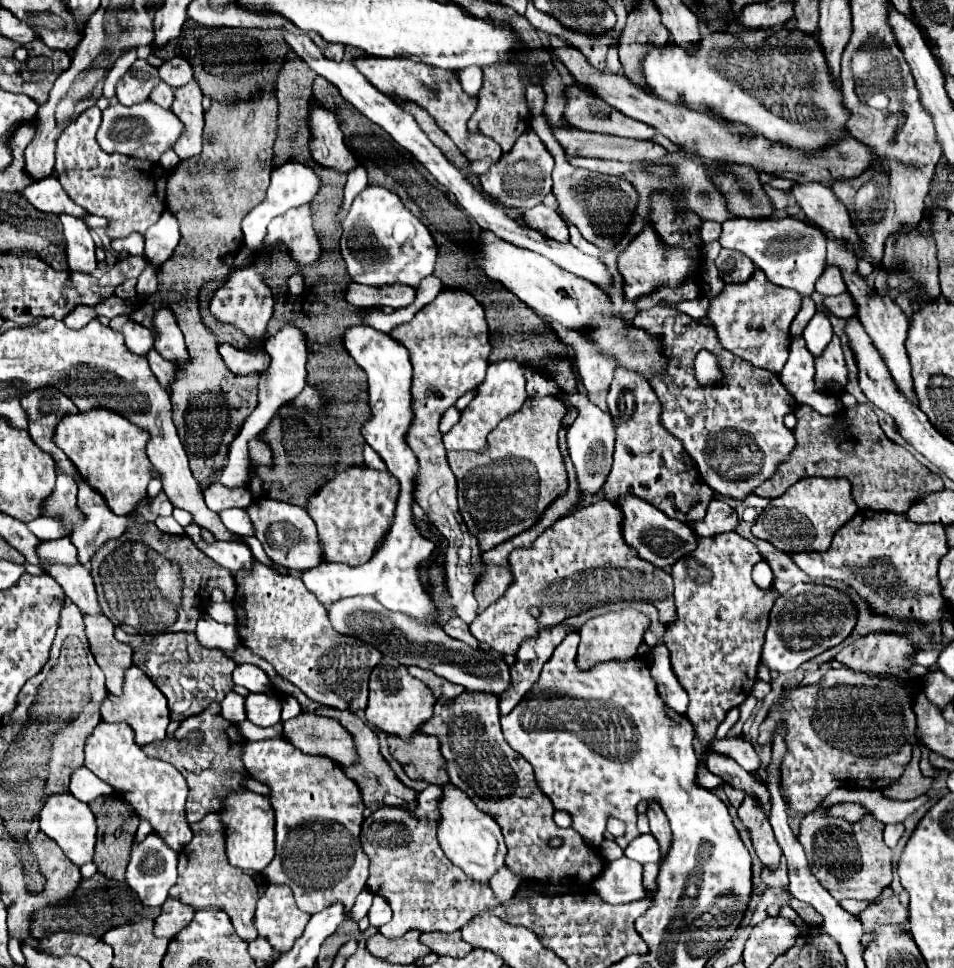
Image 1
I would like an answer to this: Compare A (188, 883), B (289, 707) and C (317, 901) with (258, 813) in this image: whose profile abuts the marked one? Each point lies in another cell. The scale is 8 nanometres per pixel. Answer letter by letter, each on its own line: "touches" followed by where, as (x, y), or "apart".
A: touches (225, 851)
B: apart
C: touches (274, 831)

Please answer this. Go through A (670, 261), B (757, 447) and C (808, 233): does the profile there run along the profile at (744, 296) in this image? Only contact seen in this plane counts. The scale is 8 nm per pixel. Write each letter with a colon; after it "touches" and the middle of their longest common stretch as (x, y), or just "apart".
A: apart
B: touches (737, 355)
C: touches (779, 285)

